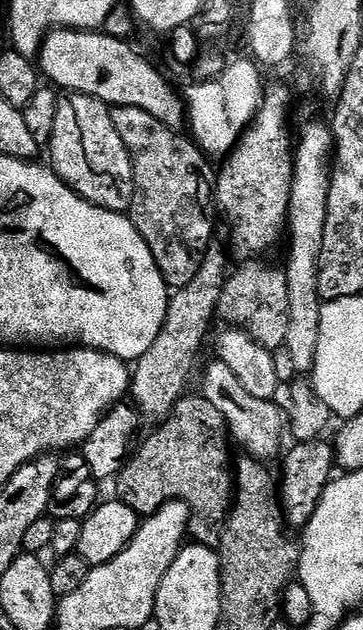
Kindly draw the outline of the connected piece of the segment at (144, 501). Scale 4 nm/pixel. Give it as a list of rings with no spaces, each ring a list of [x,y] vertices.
[[[184,396],[181,401],[175,405],[173,412],[158,426],[150,431],[151,435],[144,440],[143,444],[128,457],[124,467],[117,475],[117,481],[114,483],[118,501],[124,502],[129,508],[133,508],[133,512],[140,516],[156,514],[166,502],[183,502],[190,509],[192,515],[208,518],[211,522],[222,523],[226,519],[233,505],[233,457],[231,458],[231,446],[233,447],[233,439],[227,428],[225,416],[221,416],[221,412],[217,408],[213,408],[213,404],[209,404],[209,400],[205,400],[202,396]]]

